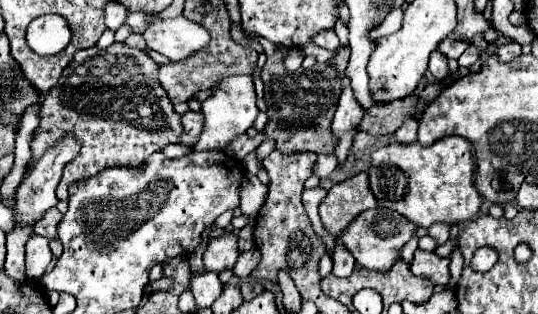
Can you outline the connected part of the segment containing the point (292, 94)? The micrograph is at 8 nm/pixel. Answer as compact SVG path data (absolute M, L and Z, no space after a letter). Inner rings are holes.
M243 33L253 41L263 46L267 54L265 68L261 72L261 80L265 82L265 102L267 102L267 126L265 136L273 138L277 144L275 148L281 152L317 152L329 154L337 144L337 138L331 134L331 120L337 108L339 94L343 90L341 80L345 78L345 66L349 62L349 46L339 46L335 56L329 62L315 62L311 70L295 70L287 72L283 66L283 48L269 42L258 35Z

